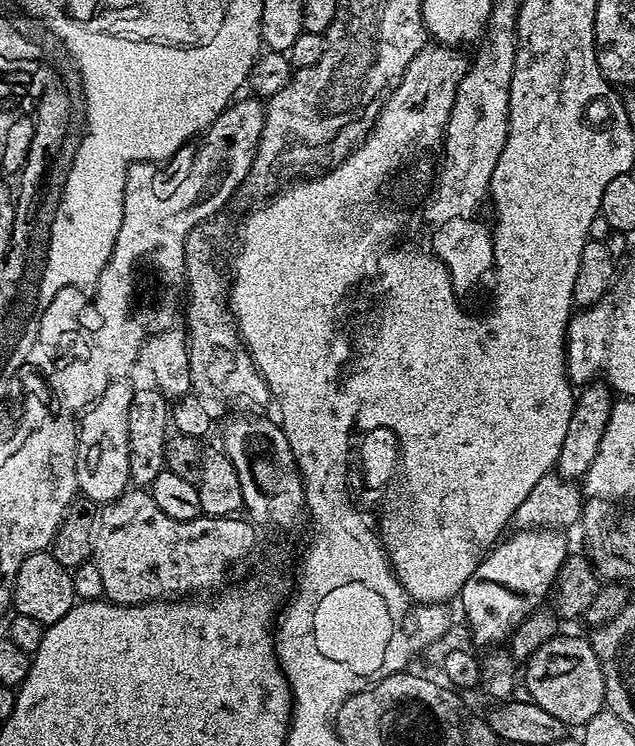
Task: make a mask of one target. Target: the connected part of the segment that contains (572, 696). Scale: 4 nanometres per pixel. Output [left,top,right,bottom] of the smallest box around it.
[522,634,606,726]

